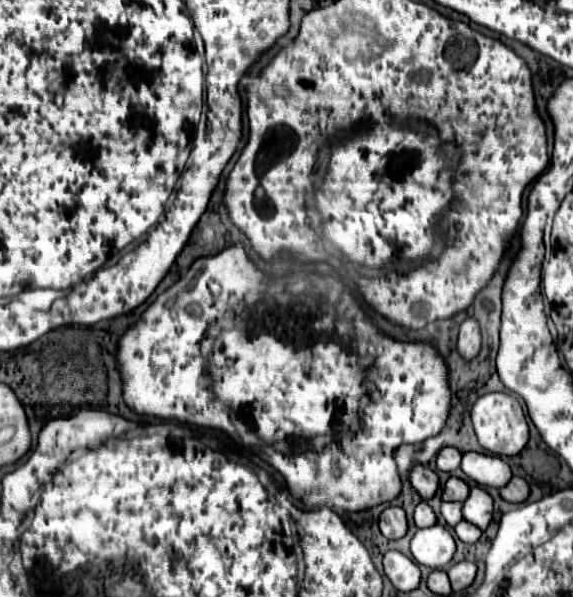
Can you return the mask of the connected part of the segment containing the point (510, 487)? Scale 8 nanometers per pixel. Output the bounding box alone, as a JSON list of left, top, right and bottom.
[501,476,529,502]

